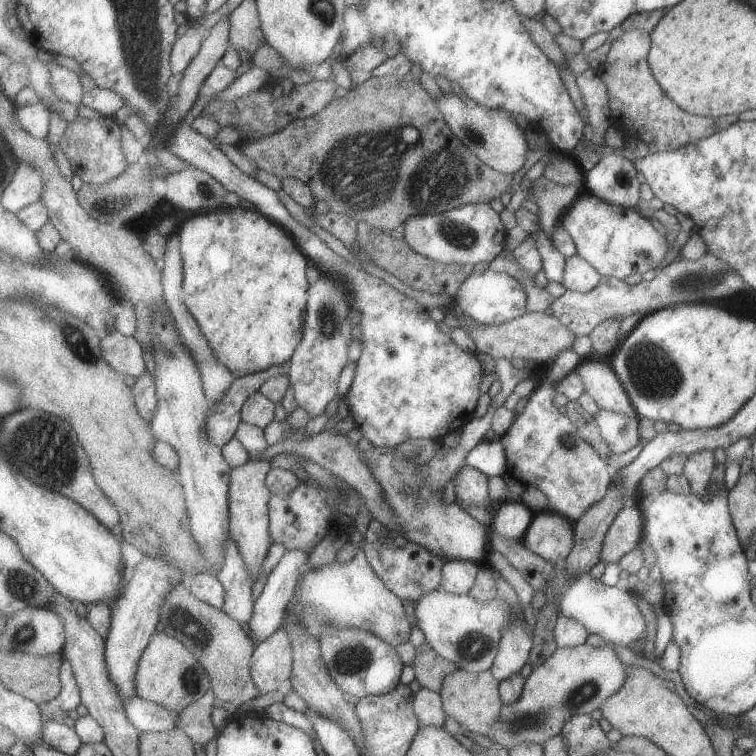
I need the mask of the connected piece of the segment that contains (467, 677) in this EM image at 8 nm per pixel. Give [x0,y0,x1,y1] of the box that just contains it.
[440,668,503,736]

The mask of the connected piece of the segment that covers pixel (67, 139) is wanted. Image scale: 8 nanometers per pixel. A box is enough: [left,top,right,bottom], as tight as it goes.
[58,116,130,184]

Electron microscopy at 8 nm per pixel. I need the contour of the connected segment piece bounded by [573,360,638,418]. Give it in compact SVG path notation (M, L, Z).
M591 360L579 364L573 371L582 379L584 392L599 409L628 418L638 418L621 382L609 364Z

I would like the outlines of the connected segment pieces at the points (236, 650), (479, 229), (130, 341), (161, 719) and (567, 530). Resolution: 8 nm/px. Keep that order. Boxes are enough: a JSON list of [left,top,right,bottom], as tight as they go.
[[160,585,262,706],[404,203,505,265],[102,331,147,380],[124,695,179,733],[522,510,574,563]]

